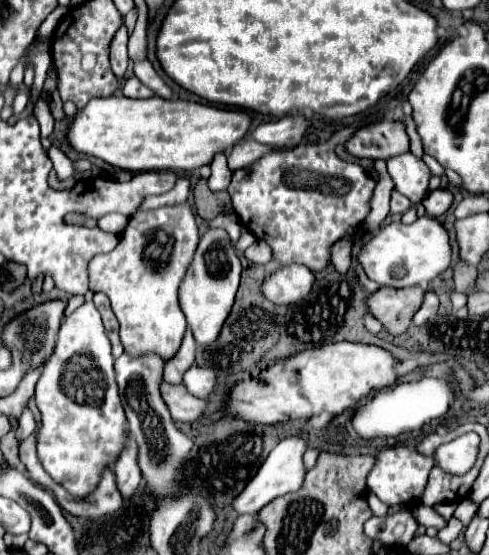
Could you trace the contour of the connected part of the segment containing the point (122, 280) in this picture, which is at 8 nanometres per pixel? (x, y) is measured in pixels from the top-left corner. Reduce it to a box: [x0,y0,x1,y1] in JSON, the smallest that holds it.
[88,202,200,360]

